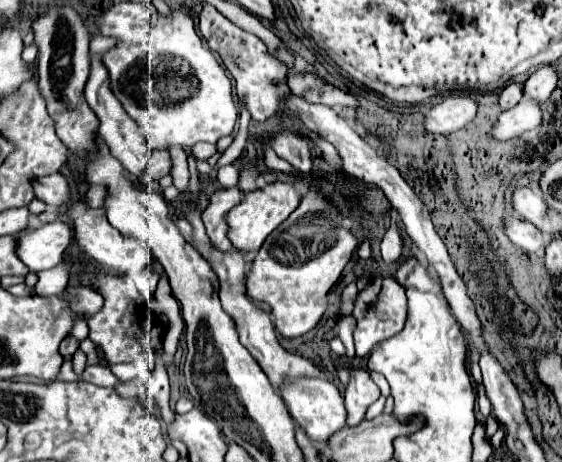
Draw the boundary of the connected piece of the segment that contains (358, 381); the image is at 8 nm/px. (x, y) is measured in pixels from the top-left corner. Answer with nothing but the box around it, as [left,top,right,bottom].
[343,370,379,426]

